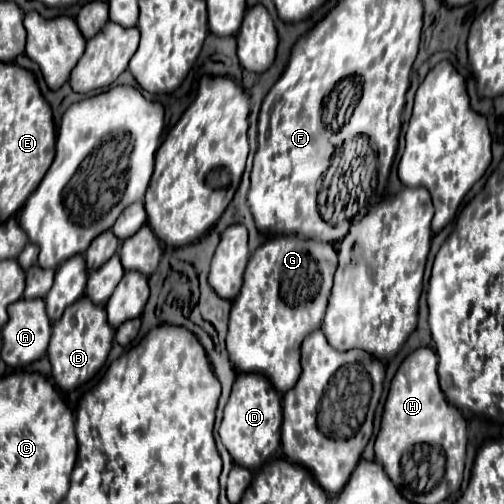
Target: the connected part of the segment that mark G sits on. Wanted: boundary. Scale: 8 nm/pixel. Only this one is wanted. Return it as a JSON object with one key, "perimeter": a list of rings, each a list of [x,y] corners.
{"perimeter":[[[295,234],[271,238],[259,246],[247,264],[243,288],[231,308],[227,352],[233,366],[241,372],[263,374],[281,394],[295,386],[301,374],[301,342],[321,326],[337,266],[338,255],[333,244]]]}

